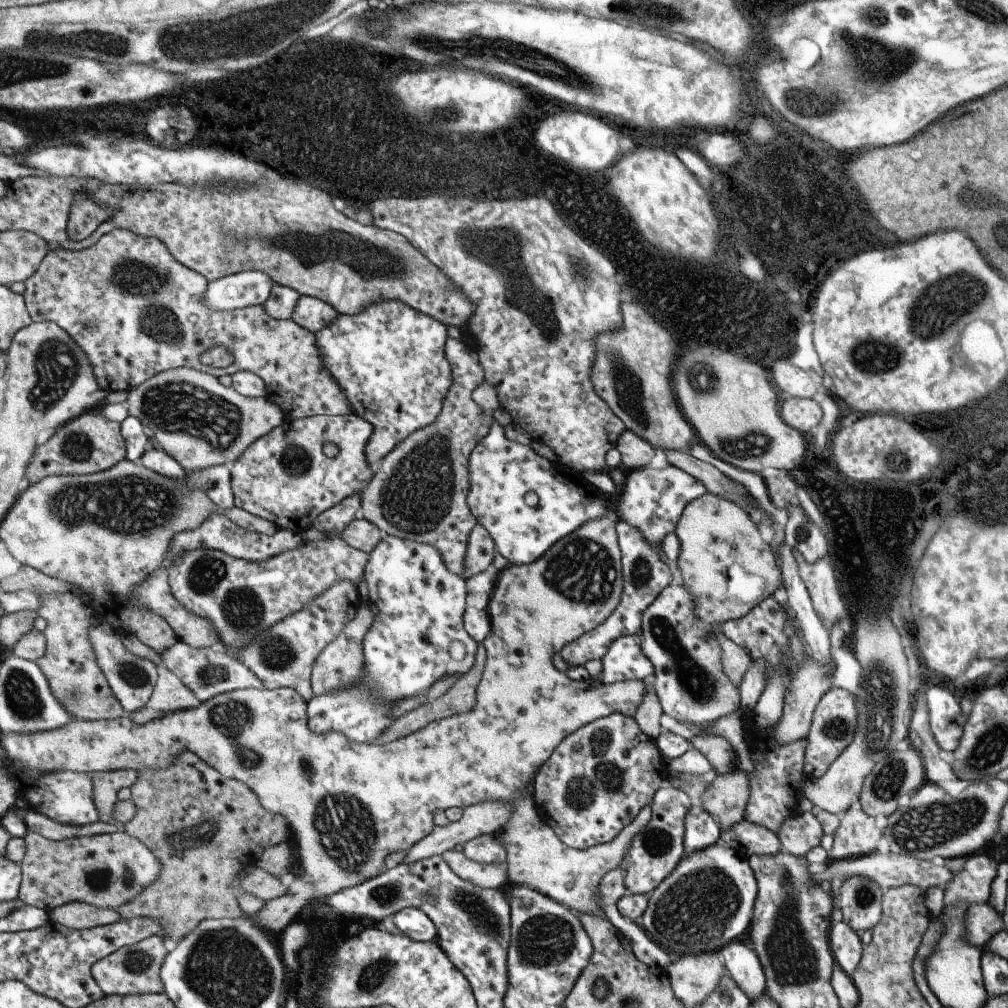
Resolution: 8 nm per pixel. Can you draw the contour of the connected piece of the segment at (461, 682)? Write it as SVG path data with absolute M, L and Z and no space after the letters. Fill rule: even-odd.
M477 643L474 664L471 666L471 669L463 676L458 677L457 680L453 682L453 685L449 686L449 688L439 696L439 699L426 701L424 704L417 706L414 710L409 710L409 712L405 712L402 716L393 719L391 726L389 726L386 732L381 734L379 738L375 738L375 742L369 742L368 744L386 744L387 742L404 738L407 734L412 734L413 732L420 730L423 726L427 726L429 722L434 722L441 718L448 718L453 714L461 714L461 712L471 710L471 708L475 706L475 690L479 684L485 660L485 648L481 643Z

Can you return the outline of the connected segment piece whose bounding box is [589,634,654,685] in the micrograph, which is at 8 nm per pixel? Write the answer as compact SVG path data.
M639 635L621 637L611 642L600 659L601 674L589 681L599 685L631 680L647 680L654 673L651 662L639 647Z

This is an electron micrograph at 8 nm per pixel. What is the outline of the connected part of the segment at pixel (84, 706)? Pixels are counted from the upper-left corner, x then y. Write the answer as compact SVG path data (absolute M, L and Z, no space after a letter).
M69 592L65 594L41 594L43 606L39 610L39 615L47 620L47 629L44 631L47 640L47 656L37 661L36 664L47 676L51 689L54 691L55 698L63 704L67 711L82 721L101 721L115 720L123 718L128 714L122 703L118 700L114 691L111 689L107 676L103 673L102 667L98 664L98 656L95 654L93 644L89 638L90 627L96 623L96 616L79 596Z

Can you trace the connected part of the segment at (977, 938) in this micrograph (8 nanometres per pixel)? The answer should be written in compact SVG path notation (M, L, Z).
M974 903L968 906L964 921L967 943L981 947L1002 930L1001 918L986 903Z

